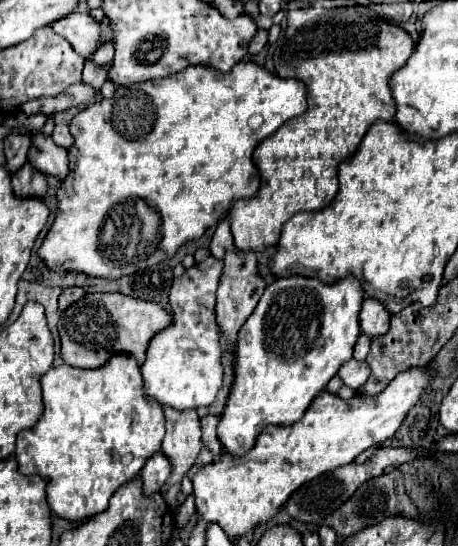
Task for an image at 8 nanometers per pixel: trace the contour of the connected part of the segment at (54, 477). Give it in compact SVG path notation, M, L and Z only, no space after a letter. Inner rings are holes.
M112 356L98 370L76 370L68 364L50 368L42 380L44 412L40 420L18 434L16 460L22 474L38 474L48 480L48 506L66 520L86 520L108 508L110 496L124 482L136 478L144 462L160 450L164 436L164 412L146 398L140 366L132 356Z

